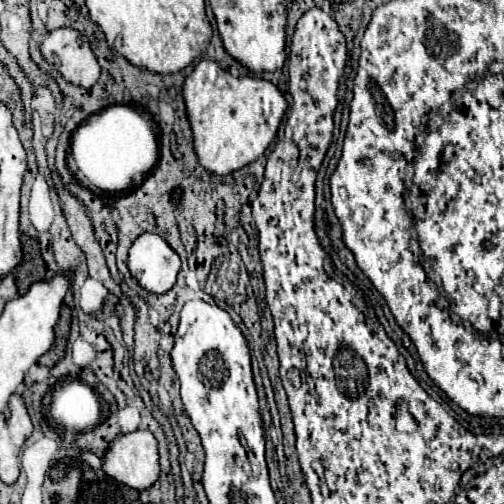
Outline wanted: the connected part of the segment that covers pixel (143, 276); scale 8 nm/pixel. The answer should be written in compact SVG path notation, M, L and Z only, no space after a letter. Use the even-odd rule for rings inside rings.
M144 232L130 248L128 270L142 288L154 294L164 294L176 282L180 256L160 234Z

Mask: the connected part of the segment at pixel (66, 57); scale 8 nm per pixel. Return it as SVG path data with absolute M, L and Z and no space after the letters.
M58 28L42 42L44 58L68 80L90 88L100 78L100 64L88 38L74 28Z

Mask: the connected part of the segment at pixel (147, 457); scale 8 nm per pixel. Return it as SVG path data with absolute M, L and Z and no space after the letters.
M134 430L130 434L120 434L110 442L110 448L104 456L102 470L124 486L146 490L160 478L160 462L158 462L158 440L150 430Z

